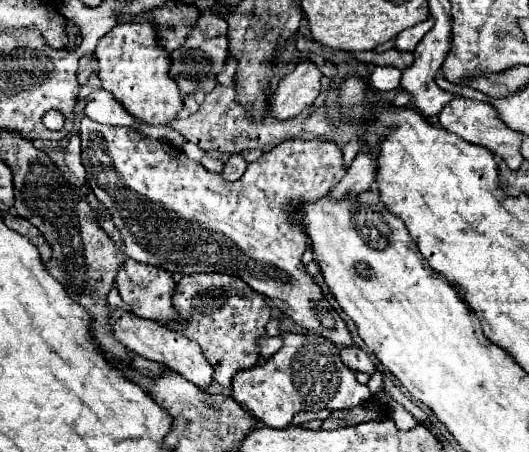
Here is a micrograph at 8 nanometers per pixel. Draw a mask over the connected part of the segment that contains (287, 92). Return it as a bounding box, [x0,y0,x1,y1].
[270,59,322,121]

